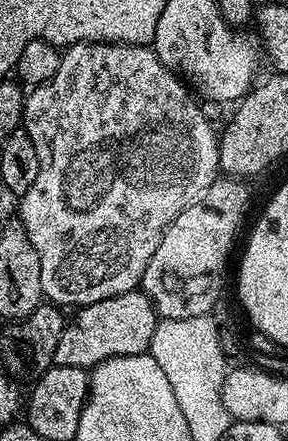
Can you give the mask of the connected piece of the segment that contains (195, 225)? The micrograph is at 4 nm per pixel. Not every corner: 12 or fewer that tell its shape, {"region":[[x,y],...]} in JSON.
{"region":[[218,179],[167,227],[139,286],[158,318],[214,312],[248,184]]}

